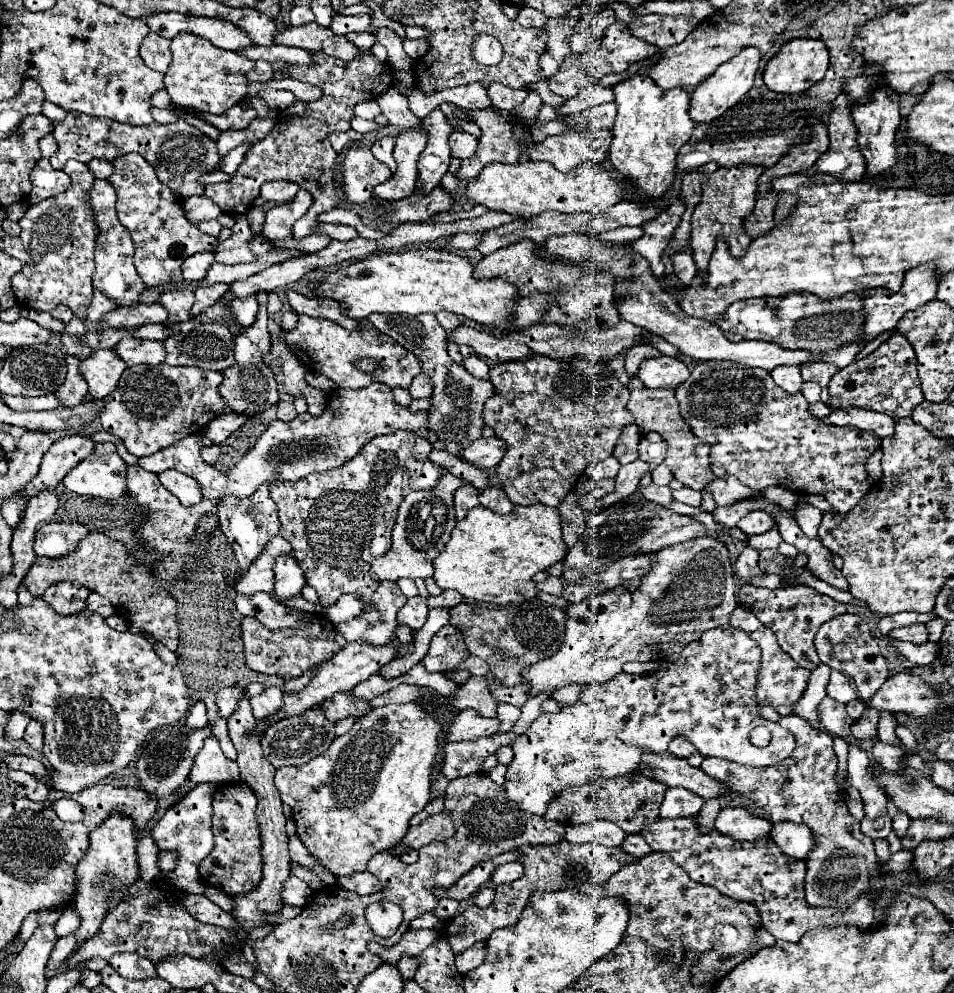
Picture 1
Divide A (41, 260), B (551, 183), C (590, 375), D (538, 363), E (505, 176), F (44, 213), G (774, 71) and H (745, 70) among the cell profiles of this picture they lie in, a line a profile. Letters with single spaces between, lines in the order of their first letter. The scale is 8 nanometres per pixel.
A F
B E
C D
G
H

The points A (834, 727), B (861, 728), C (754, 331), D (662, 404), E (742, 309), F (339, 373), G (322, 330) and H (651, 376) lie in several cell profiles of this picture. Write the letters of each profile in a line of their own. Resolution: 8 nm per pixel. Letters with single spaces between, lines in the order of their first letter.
A
B
C E
D
F G
H

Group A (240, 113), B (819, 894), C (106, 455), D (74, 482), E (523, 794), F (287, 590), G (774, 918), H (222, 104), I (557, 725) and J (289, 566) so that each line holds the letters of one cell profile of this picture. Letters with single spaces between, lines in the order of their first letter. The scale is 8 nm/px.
A
B
C D
E I
F J
G
H

